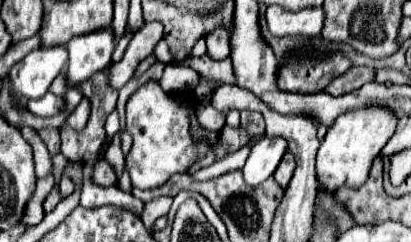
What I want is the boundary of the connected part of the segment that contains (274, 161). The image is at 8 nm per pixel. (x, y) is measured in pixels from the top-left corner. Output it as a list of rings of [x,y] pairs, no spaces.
[[[264,136],[262,140],[258,140],[252,150],[250,156],[242,168],[244,172],[244,182],[248,186],[258,186],[262,184],[266,178],[270,178],[276,170],[276,166],[280,164],[284,152],[286,152],[288,144],[284,138],[270,138]]]

